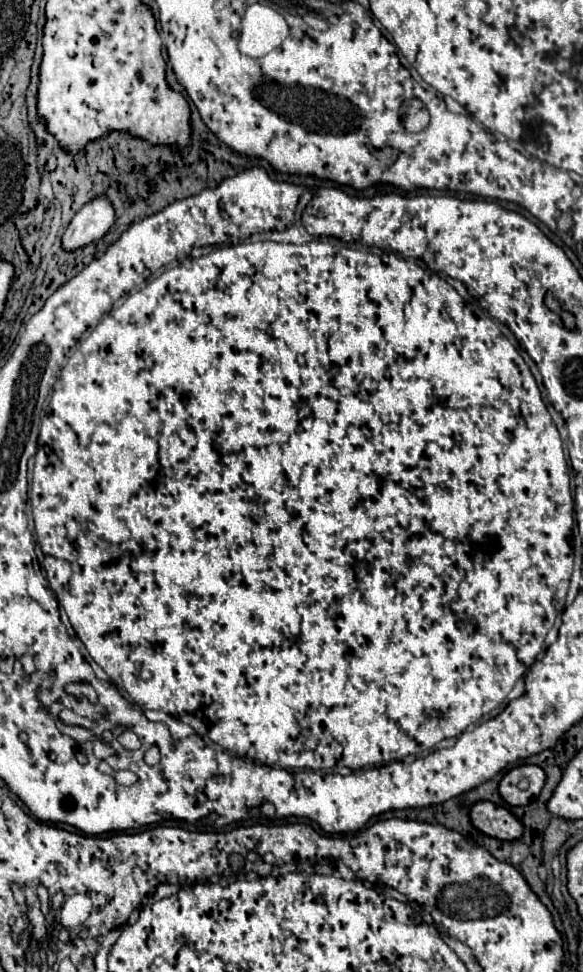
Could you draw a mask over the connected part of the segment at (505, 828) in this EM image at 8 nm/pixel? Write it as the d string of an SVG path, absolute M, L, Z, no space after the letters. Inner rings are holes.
M491 801L475 803L471 807L471 821L485 835L491 835L503 841L515 841L523 833L521 821L517 821L517 817L513 817L509 809L497 807Z

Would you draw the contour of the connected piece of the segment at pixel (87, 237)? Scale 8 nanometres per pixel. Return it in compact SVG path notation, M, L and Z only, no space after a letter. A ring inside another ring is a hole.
M103 193L101 197L95 197L93 201L85 203L81 211L71 219L63 235L63 247L67 251L73 251L101 239L109 231L113 221L115 221L115 209Z

